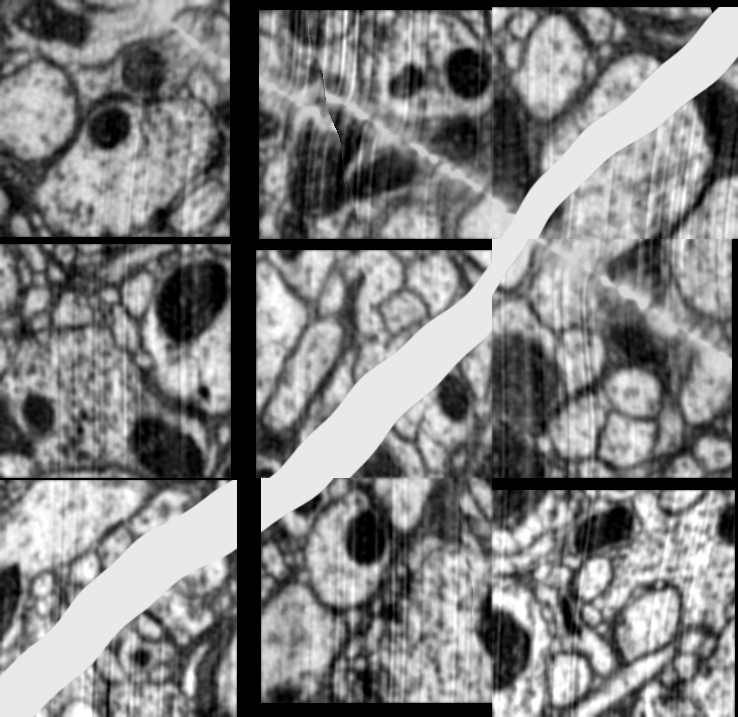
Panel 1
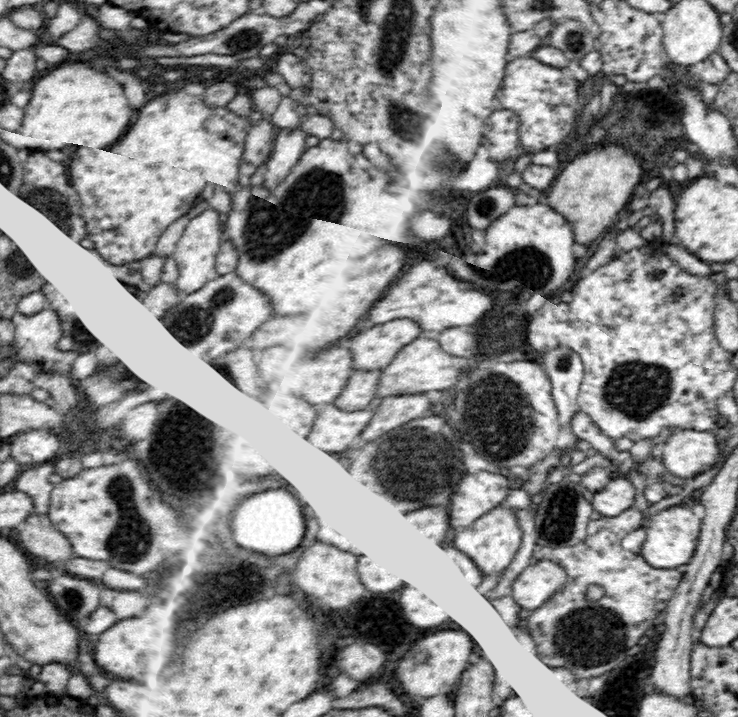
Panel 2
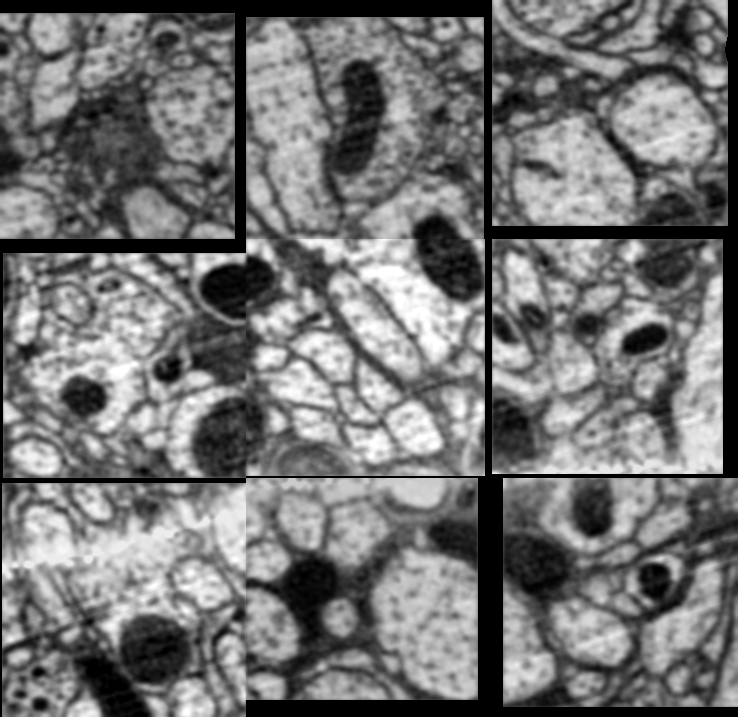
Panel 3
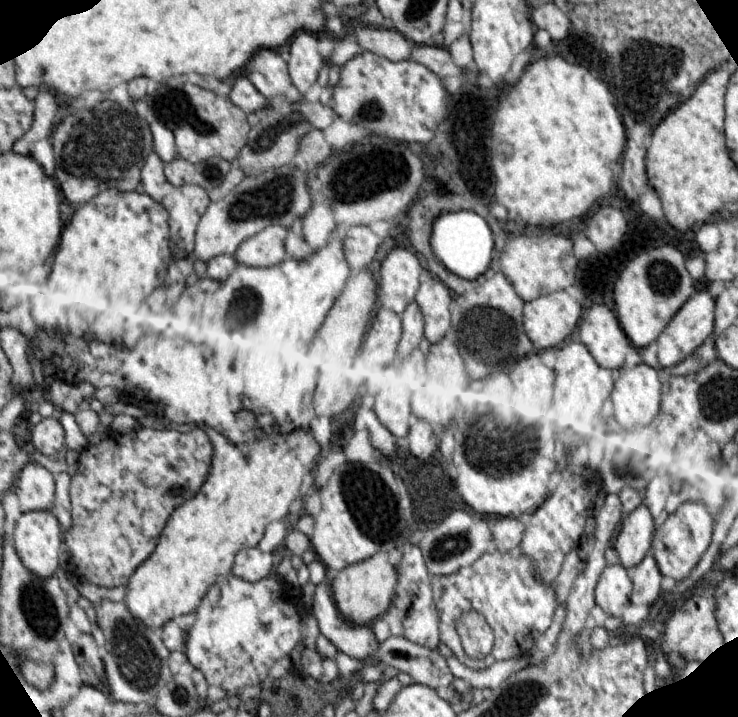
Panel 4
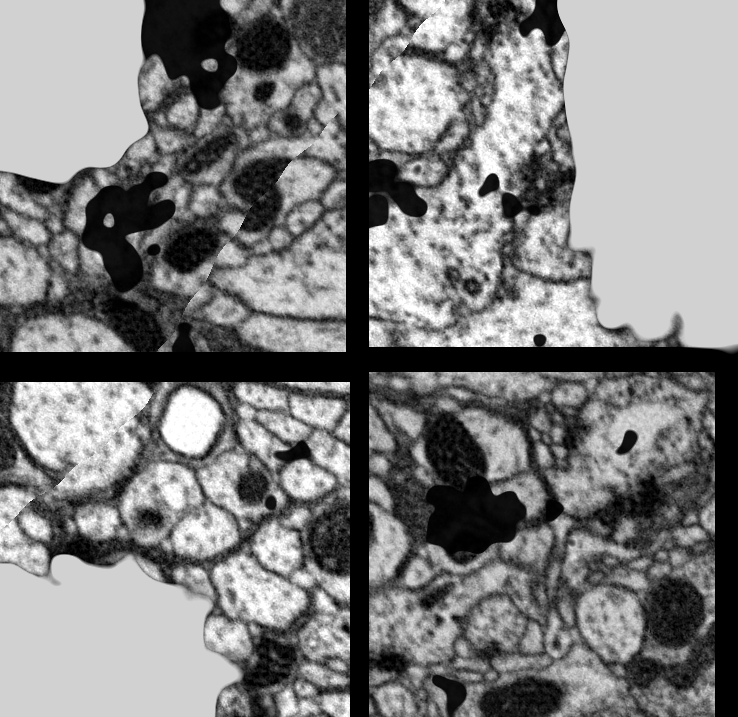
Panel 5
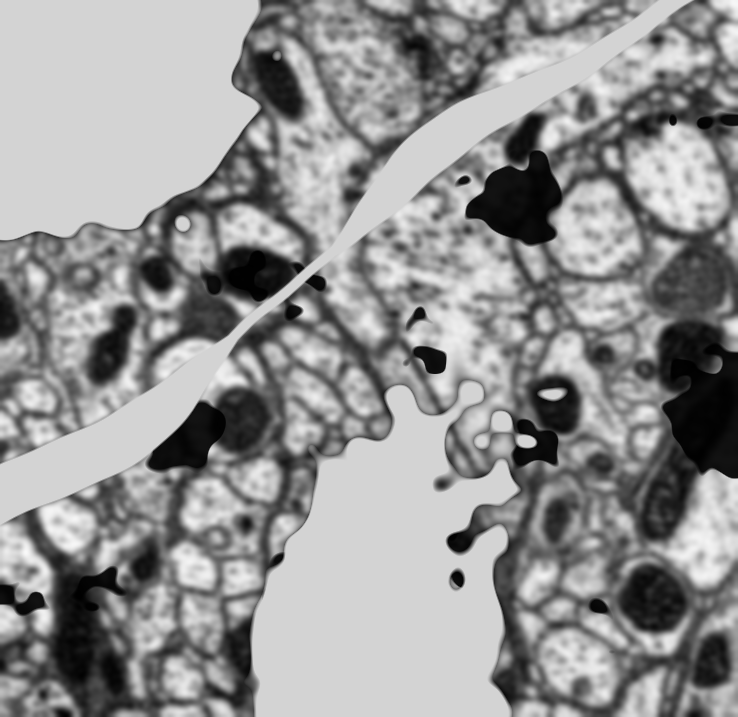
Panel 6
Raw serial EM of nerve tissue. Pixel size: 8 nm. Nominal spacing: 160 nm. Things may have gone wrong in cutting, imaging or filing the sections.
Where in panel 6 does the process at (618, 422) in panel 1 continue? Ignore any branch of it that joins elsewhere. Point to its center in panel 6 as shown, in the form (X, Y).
(206, 504)

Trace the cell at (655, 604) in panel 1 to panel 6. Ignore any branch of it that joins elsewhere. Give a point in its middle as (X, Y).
(72, 525)

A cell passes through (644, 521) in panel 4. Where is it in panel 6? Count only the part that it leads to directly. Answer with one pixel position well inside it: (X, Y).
(46, 435)

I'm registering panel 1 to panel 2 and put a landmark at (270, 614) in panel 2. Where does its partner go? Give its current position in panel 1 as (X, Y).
(568, 237)

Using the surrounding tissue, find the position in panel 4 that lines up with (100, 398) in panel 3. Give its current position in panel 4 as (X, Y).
(539, 571)

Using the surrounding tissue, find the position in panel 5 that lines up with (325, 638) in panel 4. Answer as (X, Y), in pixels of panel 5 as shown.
(591, 498)

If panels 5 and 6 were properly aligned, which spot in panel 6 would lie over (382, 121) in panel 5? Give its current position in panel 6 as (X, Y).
(593, 261)

